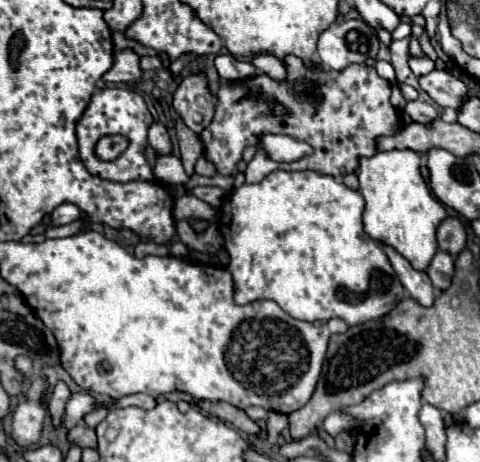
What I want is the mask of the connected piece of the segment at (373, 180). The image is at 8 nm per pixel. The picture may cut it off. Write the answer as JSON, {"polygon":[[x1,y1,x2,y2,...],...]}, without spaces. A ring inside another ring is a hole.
{"polygon":[[393,149,379,151,373,157,361,157,357,177,361,183,359,191,365,200,363,225,367,235,395,247,415,269,427,269,427,263,437,251,435,231,447,213,421,177,419,155,411,149]]}

